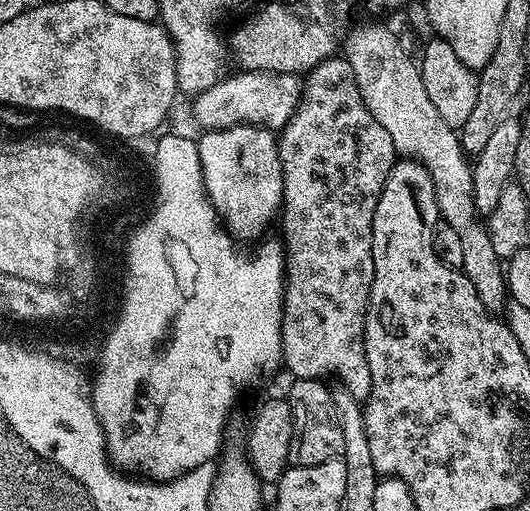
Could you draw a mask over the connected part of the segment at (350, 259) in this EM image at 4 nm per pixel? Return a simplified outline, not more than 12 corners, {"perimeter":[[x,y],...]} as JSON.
{"perimeter":[[345,57],[276,138],[282,361],[372,393],[372,217],[396,162]]}

